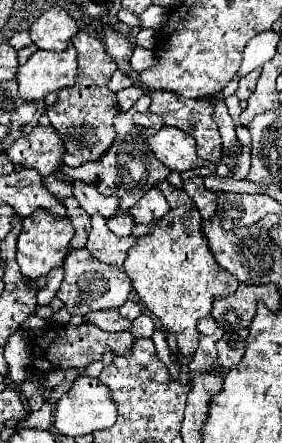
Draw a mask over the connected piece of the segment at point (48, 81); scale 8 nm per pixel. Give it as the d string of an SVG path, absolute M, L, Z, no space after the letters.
M72 43L60 53L38 49L18 69L18 93L24 101L42 101L50 91L60 91L76 81L76 49Z

